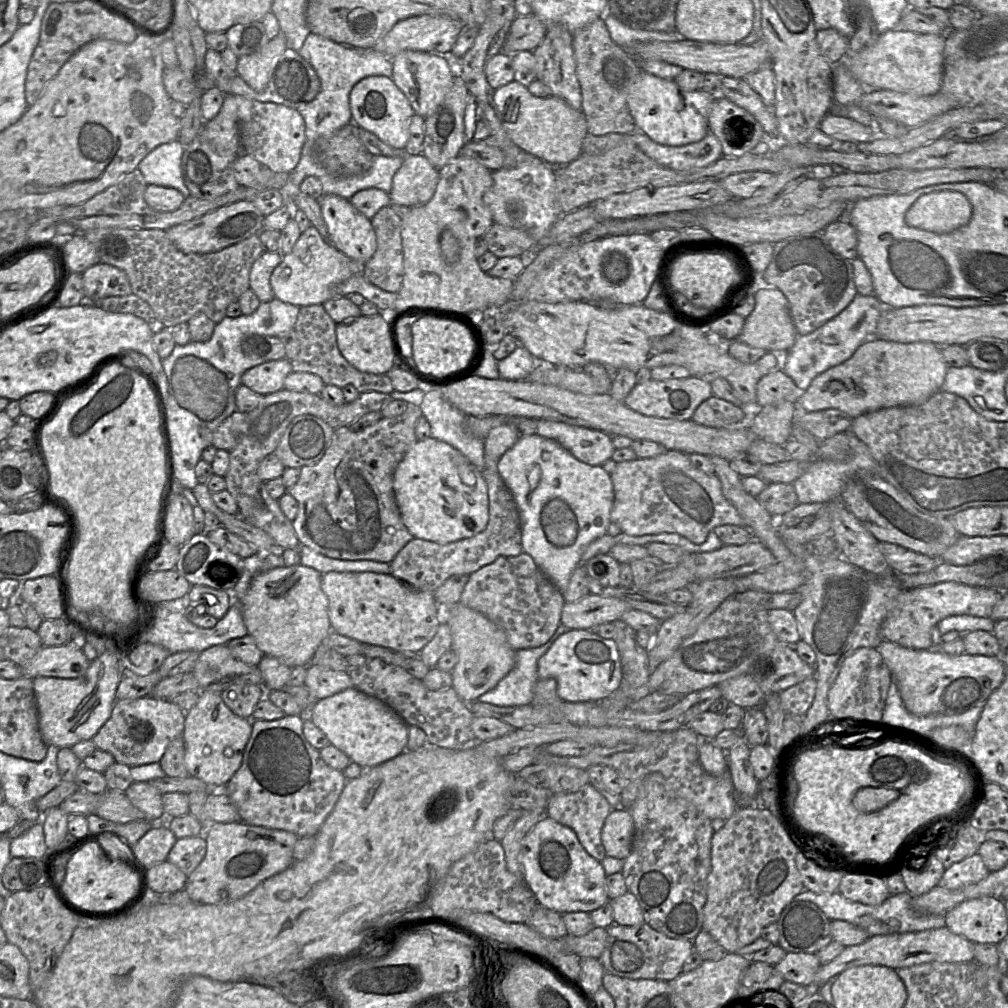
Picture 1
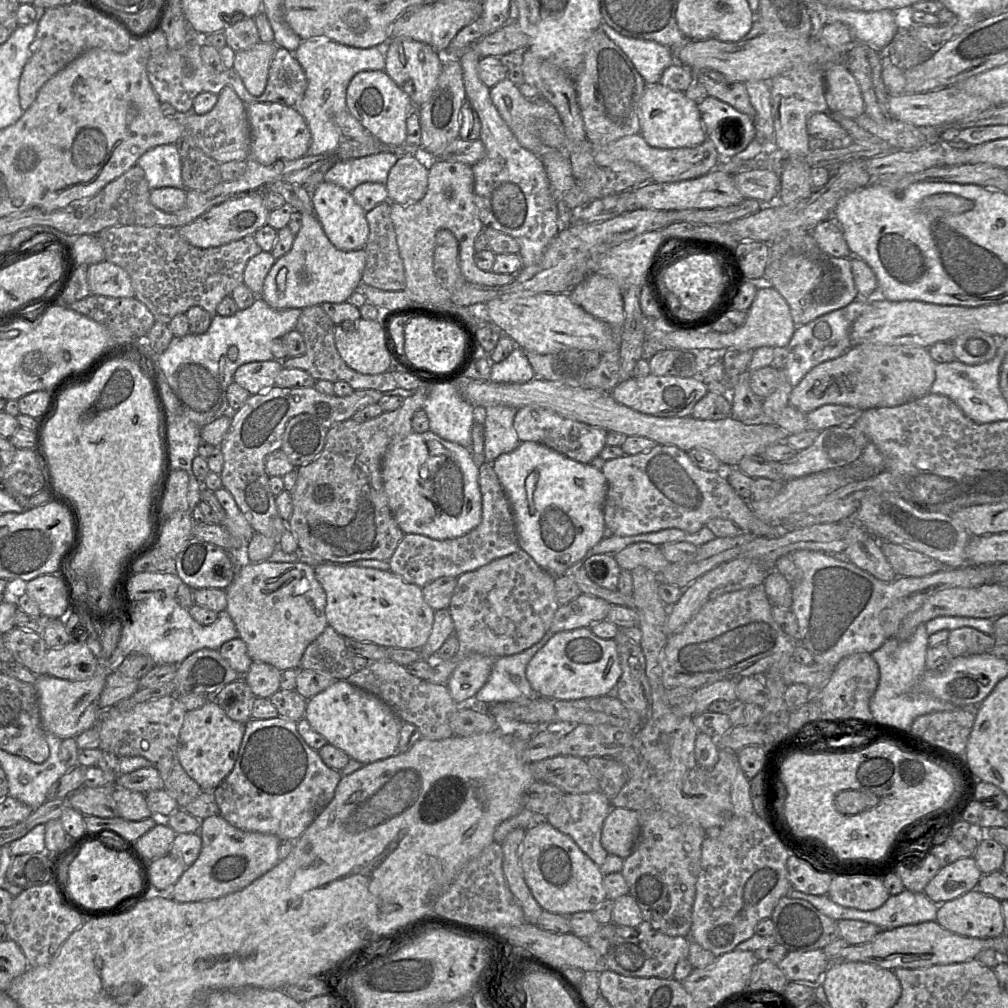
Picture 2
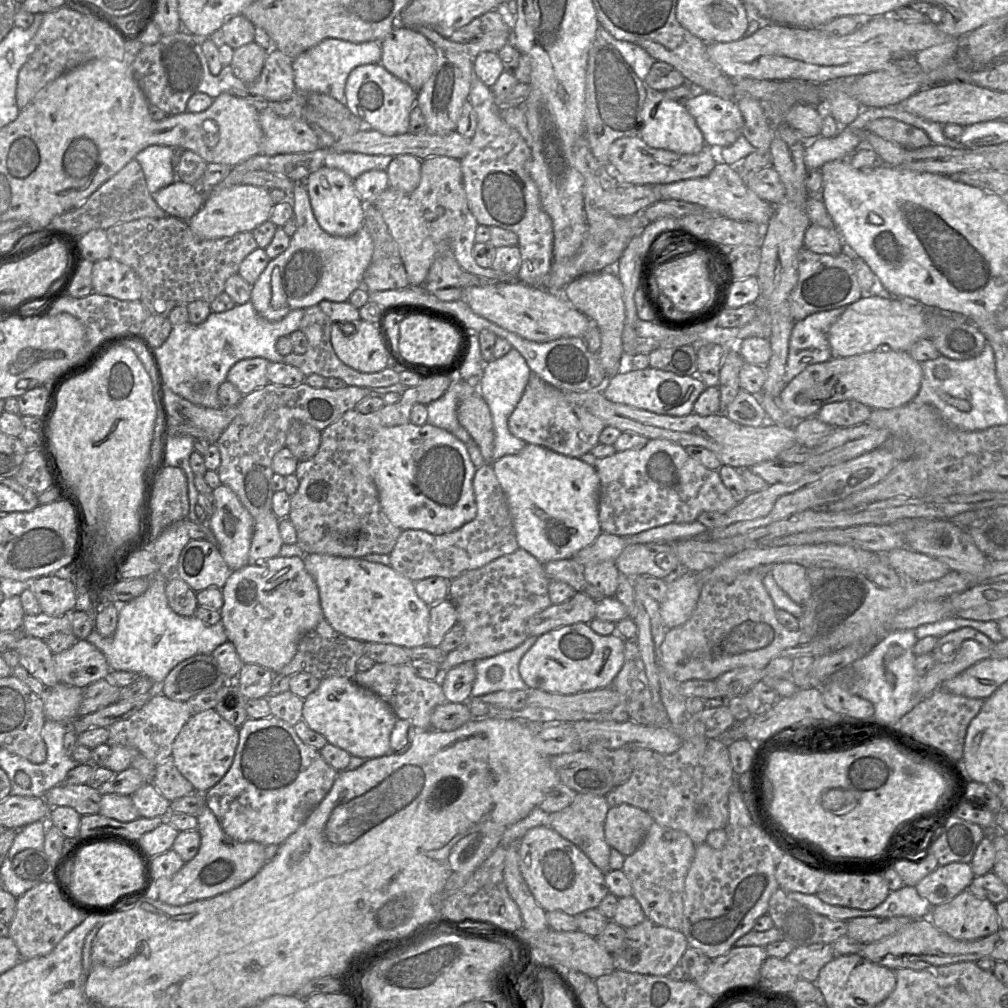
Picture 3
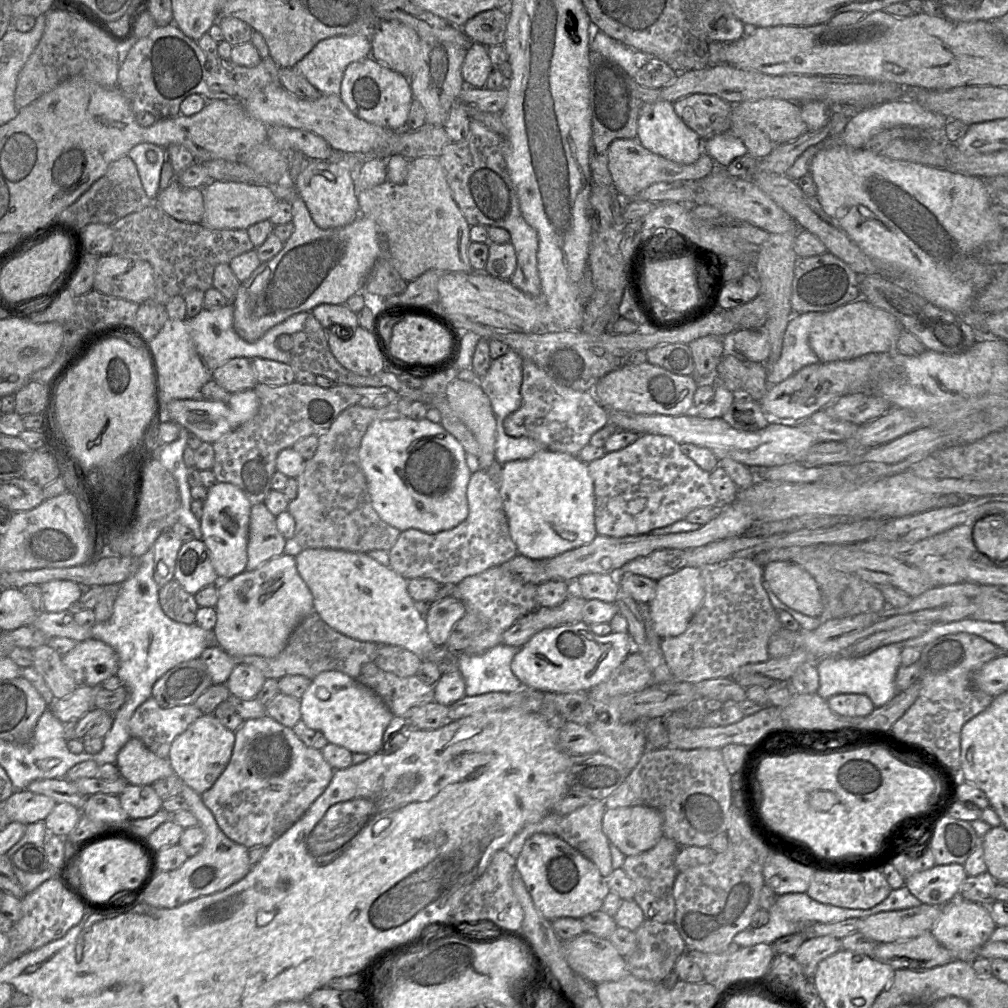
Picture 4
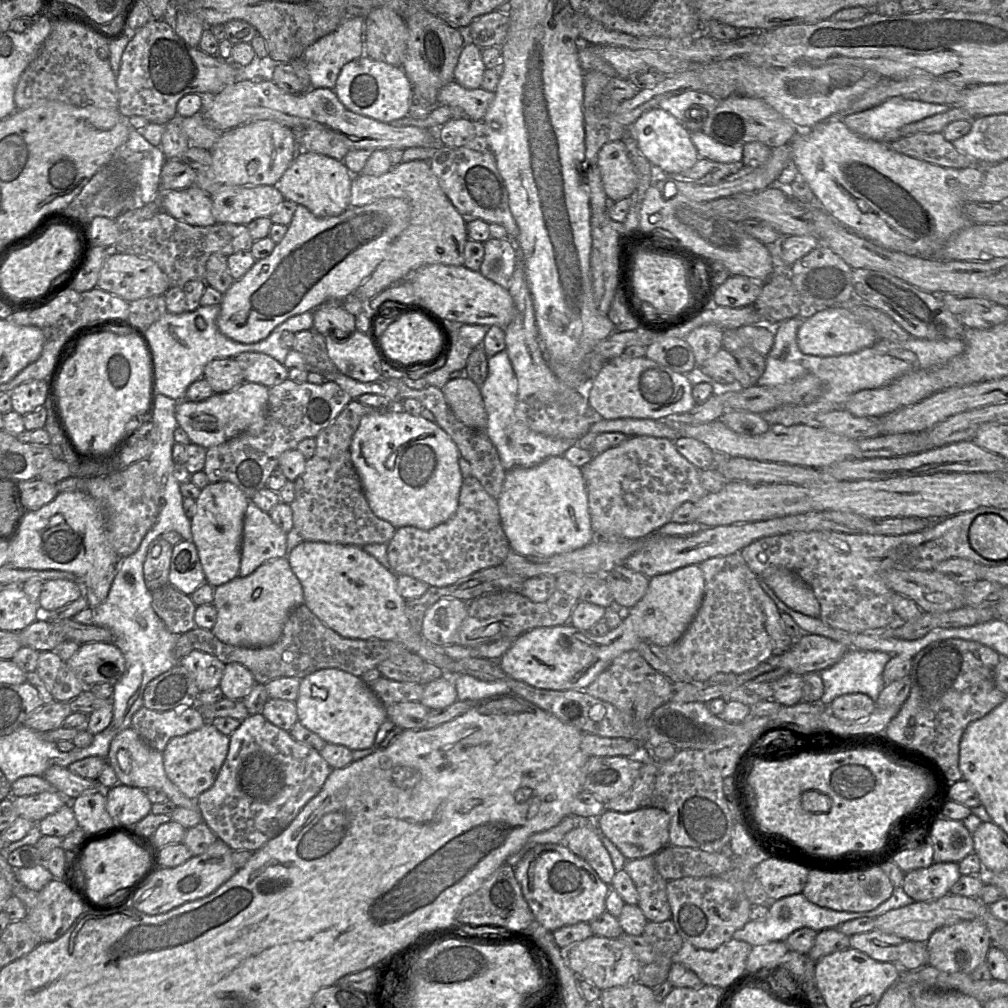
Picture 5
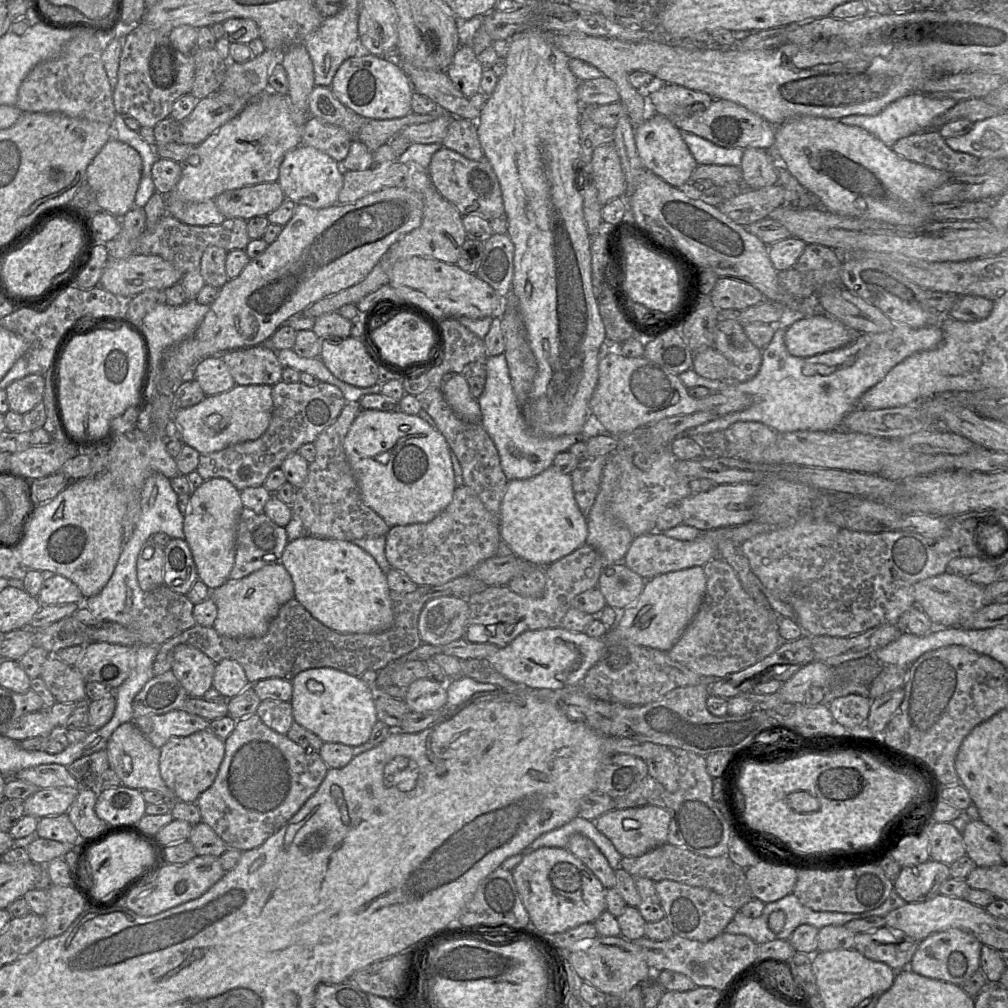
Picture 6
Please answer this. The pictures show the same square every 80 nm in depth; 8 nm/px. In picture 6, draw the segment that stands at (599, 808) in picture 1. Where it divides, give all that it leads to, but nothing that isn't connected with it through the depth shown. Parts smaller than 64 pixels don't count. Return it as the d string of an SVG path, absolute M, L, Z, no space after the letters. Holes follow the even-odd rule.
M579 833L574 834L567 848L593 872L606 890L615 887L616 870L610 866L607 858L591 839Z

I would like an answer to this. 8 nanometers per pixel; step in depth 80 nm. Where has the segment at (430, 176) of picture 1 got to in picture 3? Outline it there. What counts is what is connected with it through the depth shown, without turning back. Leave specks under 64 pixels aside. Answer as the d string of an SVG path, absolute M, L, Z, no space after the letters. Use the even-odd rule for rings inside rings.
M412 155L394 156L387 173L389 186L401 192L410 193L419 185L422 160Z

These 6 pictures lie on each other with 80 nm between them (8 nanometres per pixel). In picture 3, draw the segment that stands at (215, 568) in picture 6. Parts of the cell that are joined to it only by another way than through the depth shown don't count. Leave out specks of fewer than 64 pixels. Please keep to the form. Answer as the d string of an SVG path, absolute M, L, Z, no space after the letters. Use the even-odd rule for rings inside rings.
M221 484L213 490L214 513L208 518L207 526L213 534L221 556L231 571L249 564L249 549L254 533L254 518L239 500L235 492Z

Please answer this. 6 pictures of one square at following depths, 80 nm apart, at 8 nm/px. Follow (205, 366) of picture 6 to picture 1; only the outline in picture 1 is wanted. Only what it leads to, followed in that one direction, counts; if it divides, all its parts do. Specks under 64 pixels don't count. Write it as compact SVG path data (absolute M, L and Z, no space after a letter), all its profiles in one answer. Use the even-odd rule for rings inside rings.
M287 358L266 361L244 372L241 384L264 396L284 389L284 380L291 372L291 360Z

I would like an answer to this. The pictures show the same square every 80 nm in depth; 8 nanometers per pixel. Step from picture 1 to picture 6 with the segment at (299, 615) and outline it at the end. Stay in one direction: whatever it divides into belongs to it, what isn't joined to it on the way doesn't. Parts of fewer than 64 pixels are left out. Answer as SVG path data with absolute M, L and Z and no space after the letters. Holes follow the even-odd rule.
M281 562L267 565L239 580L228 579L210 593L217 607L213 628L220 635L230 638L261 637L267 633L280 607L294 597L293 580Z

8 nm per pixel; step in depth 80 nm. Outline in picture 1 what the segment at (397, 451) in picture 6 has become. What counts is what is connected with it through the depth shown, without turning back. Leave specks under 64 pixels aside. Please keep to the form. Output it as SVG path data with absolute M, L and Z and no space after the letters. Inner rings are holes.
M433 437L417 440L394 472L394 493L403 523L419 539L448 544L482 532L489 520L487 483L458 449Z

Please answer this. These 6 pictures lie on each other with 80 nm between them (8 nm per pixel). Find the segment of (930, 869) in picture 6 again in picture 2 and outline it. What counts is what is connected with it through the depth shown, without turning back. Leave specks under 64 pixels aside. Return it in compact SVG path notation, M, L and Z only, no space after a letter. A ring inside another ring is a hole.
M973 857L961 858L942 867L923 893L935 904L941 905L974 890L982 876Z

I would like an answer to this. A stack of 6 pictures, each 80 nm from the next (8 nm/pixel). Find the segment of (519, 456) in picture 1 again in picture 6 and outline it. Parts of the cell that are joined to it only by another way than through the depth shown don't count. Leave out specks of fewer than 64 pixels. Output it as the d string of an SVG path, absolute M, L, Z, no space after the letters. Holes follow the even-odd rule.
M550 466L528 479L508 481L499 512L500 536L517 557L546 567L586 544L587 517L579 509L570 474Z

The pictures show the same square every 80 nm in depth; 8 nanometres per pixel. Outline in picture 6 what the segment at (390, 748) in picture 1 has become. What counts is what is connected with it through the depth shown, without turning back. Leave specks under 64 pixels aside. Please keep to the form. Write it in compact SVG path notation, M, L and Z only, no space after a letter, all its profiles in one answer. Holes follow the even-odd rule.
M330 667L311 668L298 673L292 680L291 705L293 722L316 734L323 742L337 742L358 746L369 740L373 726L378 721L375 709L376 691L367 686L360 676L350 675Z

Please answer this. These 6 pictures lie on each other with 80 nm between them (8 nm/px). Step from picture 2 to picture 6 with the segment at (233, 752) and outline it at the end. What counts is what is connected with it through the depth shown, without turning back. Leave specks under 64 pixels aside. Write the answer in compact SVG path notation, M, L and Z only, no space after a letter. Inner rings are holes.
M209 729L195 732L185 737L171 737L160 748L159 768L162 779L174 793L175 799L185 803L195 803L199 795L214 782L225 754L225 741Z

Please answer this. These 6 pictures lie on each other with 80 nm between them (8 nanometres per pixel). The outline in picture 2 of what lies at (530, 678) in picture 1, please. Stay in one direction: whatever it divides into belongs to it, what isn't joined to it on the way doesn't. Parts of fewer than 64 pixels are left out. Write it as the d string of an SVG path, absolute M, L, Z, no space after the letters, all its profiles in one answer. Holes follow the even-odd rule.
M547 632L538 643L530 648L496 659L488 681L474 696L474 703L491 705L521 697L533 697L535 693L526 678L526 667L532 657L553 635L552 632Z

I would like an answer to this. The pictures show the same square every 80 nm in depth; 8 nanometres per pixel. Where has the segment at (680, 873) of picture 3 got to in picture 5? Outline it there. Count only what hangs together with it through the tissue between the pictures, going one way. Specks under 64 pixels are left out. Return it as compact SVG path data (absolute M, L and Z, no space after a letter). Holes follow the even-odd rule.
M653 856L628 860L624 867L639 894L638 906L649 922L671 919L671 909L666 893L667 881L658 873Z

